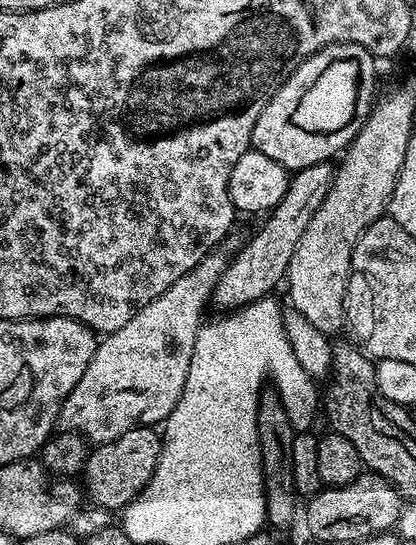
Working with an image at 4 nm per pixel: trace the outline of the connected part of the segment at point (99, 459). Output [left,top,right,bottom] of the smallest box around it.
[83,425,163,513]

